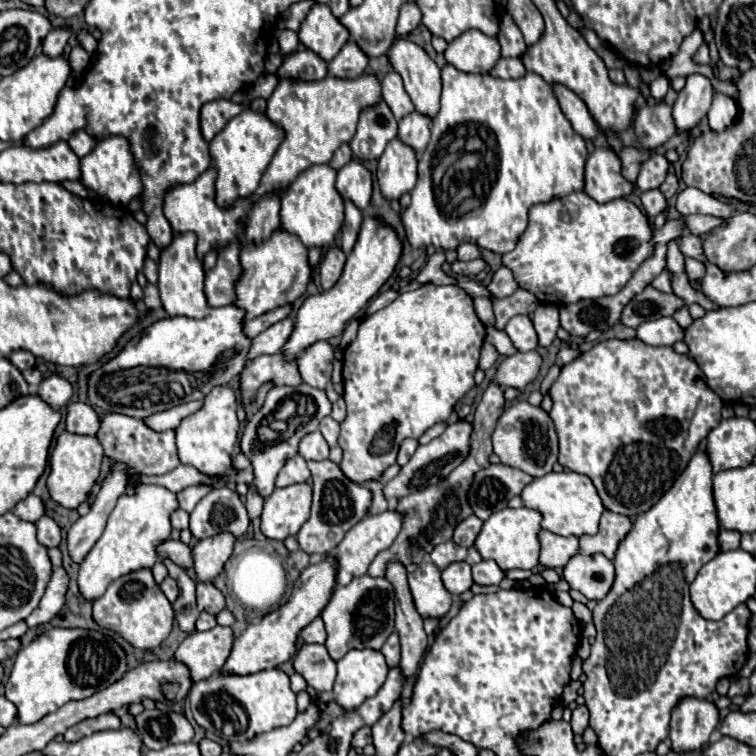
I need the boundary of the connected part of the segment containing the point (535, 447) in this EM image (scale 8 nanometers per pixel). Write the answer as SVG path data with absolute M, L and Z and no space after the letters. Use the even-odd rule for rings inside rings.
M516 400L500 414L496 422L496 430L492 434L494 454L502 464L518 468L530 476L544 476L552 472L552 466L558 458L558 438L554 430L554 422L540 406L532 406L526 400Z

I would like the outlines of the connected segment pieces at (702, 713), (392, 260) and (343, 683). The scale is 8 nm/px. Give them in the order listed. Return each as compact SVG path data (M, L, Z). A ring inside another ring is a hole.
M686 696L672 710L672 722L670 722L672 750L688 752L704 748L718 722L720 722L718 708L712 700Z
M370 216L364 218L360 234L358 234L358 242L346 260L340 280L330 290L308 296L298 308L296 322L294 322L296 328L292 330L292 336L288 338L288 344L284 344L282 348L284 356L288 356L288 360L296 360L314 342L340 336L348 320L354 318L358 312L362 312L366 304L370 302L370 298L376 296L382 284L392 276L400 254L402 254L402 244L396 232L376 218L370 218Z
M350 650L338 662L334 700L342 710L358 708L366 698L376 696L384 684L388 666L378 650Z

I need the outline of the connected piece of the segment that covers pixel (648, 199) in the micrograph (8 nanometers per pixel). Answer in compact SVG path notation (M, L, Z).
M660 190L642 192L640 198L642 198L642 206L644 206L644 210L646 210L648 224L650 224L650 228L654 228L654 218L666 208L666 200L664 200L664 196L662 196Z

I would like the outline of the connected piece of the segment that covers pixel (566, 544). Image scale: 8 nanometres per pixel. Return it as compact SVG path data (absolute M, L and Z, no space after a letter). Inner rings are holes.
M548 530L538 532L540 540L540 564L546 568L564 568L564 564L578 554L578 538L576 536L556 536Z

